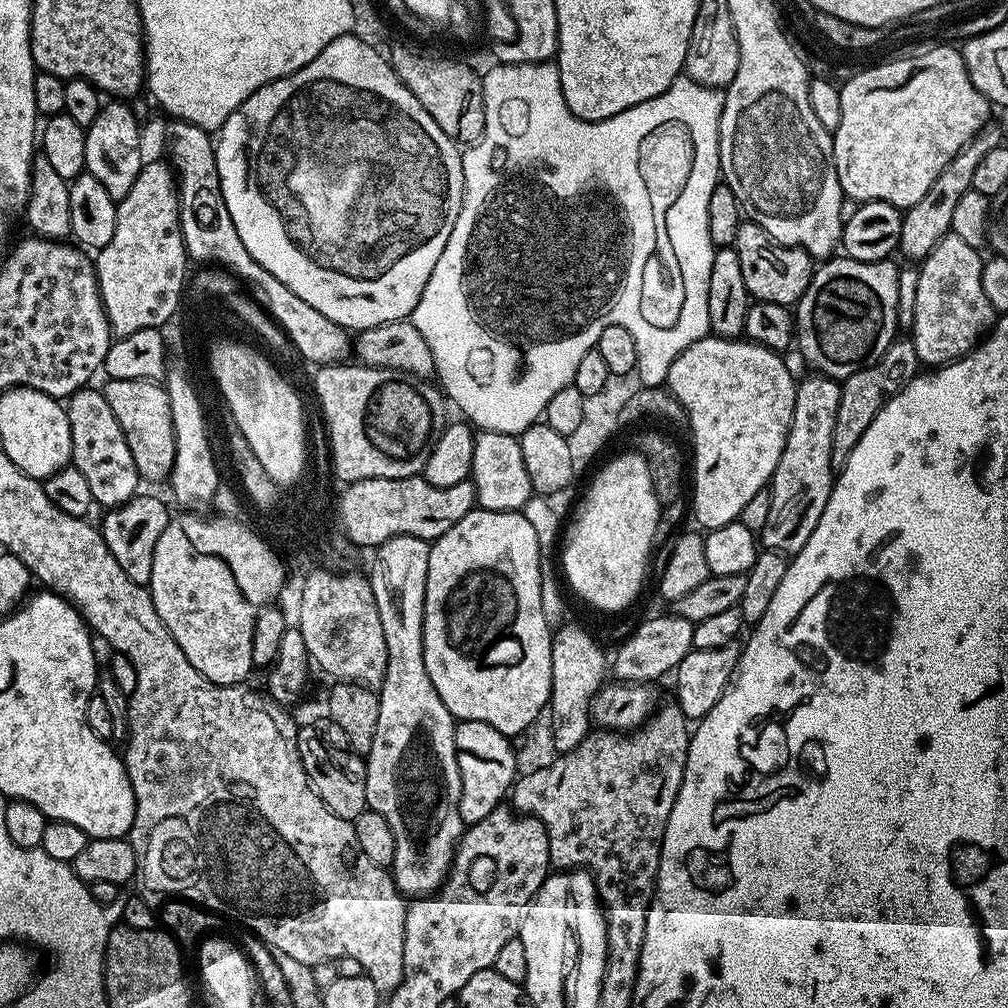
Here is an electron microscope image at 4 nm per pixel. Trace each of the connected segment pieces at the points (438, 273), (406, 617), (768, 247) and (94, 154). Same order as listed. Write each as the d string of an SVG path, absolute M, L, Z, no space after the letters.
M545 62L543 64L502 64L497 63L496 68L492 68L487 73L483 73L484 82L484 105L486 106L486 126L484 127L484 137L477 144L465 147L462 152L462 174L464 175L464 197L458 218L454 222L454 230L450 230L450 238L446 238L446 250L438 257L438 262L434 265L434 274L430 274L430 282L426 282L426 290L422 290L422 298L418 302L416 309L412 311L411 321L414 326L418 326L418 334L426 340L426 346L434 354L436 363L435 375L438 379L439 387L449 401L456 403L456 408L461 412L463 419L477 429L485 432L501 432L519 437L532 424L537 423L544 415L544 407L558 394L558 390L569 387L574 378L574 370L578 370L578 361L582 359L582 354L586 350L595 348L598 338L602 338L602 330L606 326L626 326L630 334L634 334L634 342L638 346L638 362L636 370L640 372L645 388L661 387L667 381L670 374L670 366L682 350L689 348L694 342L698 342L702 337L709 335L708 326L708 295L710 294L710 266L714 262L716 248L710 238L708 229L708 211L710 210L710 194L714 194L717 184L721 183L720 174L720 119L724 109L724 92L715 88L707 88L698 82L694 82L687 74L676 77L668 89L638 106L630 106L630 110L622 110L622 114L614 114L605 120L583 120L573 114L566 106L566 98L562 94L562 82L560 81L560 70L555 63Z
M392 536L386 542L382 542L375 549L376 561L372 564L370 579L374 590L374 602L378 606L378 618L382 621L382 634L386 638L386 674L384 681L378 685L380 705L378 706L378 730L374 730L374 746L370 746L366 757L368 769L366 770L366 798L368 808L373 812L382 814L386 822L390 822L390 831L394 834L394 862L391 866L392 879L396 882L396 889L408 898L423 898L440 891L444 881L448 879L448 871L452 868L452 856L456 853L456 846L466 827L460 813L460 771L458 770L458 758L456 757L456 733L457 721L446 710L442 698L438 698L438 690L434 690L434 682L430 682L430 674L426 674L424 665L424 595L426 594L426 570L430 558L429 541L413 536Z
M751 222L741 223L734 247L738 262L742 262L742 278L746 282L746 290L753 301L778 302L792 306L808 289L808 284L812 281L814 260L800 248L776 243L766 234L766 230Z
M108 102L103 105L94 118L94 122L84 133L86 138L86 158L84 166L87 172L110 193L110 198L119 201L134 186L134 178L138 178L142 167L140 160L140 124L136 116L124 102Z

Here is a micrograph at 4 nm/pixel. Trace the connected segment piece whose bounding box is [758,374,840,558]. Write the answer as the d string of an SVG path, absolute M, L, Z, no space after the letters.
M808 374L796 385L794 414L790 430L786 434L786 446L782 446L782 458L770 481L770 515L766 526L758 533L758 540L769 552L783 552L791 558L806 546L822 510L832 493L834 469L832 443L834 442L834 418L838 418L840 384L830 376Z

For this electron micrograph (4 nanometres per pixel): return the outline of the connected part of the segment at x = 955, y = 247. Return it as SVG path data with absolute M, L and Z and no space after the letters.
M946 235L938 246L919 265L917 298L910 338L921 365L939 366L972 351L992 330L998 319L994 306L990 306L982 290L984 260L975 248L966 246L962 238Z

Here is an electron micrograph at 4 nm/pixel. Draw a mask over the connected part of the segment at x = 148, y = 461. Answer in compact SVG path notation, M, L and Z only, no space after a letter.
M138 378L108 380L105 385L102 388L104 397L106 402L110 402L110 410L114 410L114 418L118 418L118 426L122 426L122 434L126 434L126 446L130 446L138 474L145 481L167 481L176 453L176 435L167 387L154 380Z

